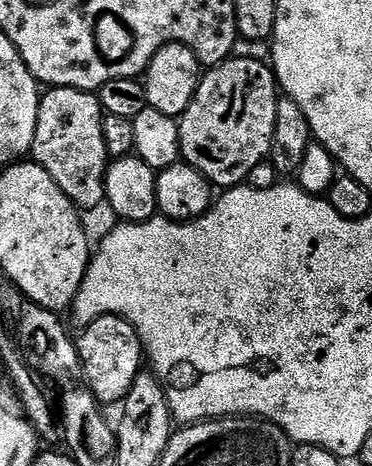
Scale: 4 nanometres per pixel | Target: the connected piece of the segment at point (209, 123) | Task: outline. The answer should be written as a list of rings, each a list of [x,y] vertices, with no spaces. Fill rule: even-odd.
[[[234,56],[207,72],[199,79],[188,110],[178,120],[181,159],[204,174],[215,189],[229,190],[245,185],[254,167],[267,163],[280,89],[266,60]]]

